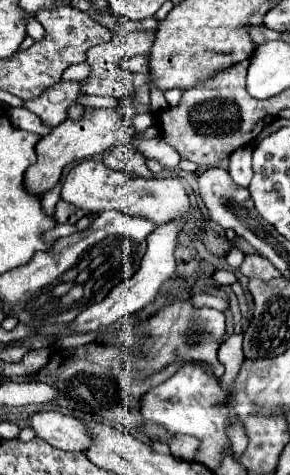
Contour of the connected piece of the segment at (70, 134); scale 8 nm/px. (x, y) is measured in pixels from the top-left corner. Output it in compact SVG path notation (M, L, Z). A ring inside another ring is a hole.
M127 92L121 100L119 108L95 108L95 112L87 112L81 122L75 120L65 120L63 124L55 126L51 134L43 136L37 142L37 162L27 168L25 172L25 190L37 198L41 198L45 192L49 192L63 174L63 168L69 168L77 160L85 160L93 154L105 152L117 144L125 144L133 130L131 130L131 116L135 116L135 108L131 102L131 92Z

